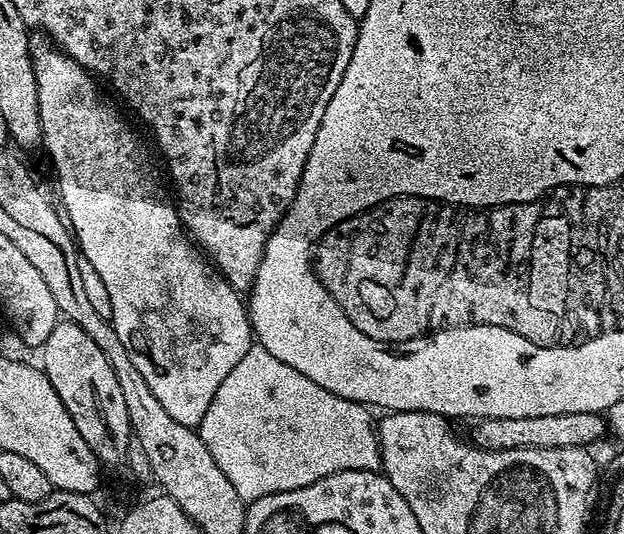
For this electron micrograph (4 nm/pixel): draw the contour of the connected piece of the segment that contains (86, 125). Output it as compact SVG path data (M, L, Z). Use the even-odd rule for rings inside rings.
M37 43L32 48L32 57L35 81L38 83L43 147L49 150L53 167L57 170L57 183L61 186L60 206L63 211L65 206L64 214L80 254L88 266L89 263L93 266L98 281L105 286L110 305L125 307L127 314L137 315L137 327L141 331L165 331L169 323L173 323L169 327L169 339L173 342L174 360L165 351L145 351L139 355L139 363L143 377L151 393L155 393L159 405L163 405L175 421L196 428L215 397L215 389L223 385L227 373L231 373L231 369L235 369L235 365L239 365L250 347L254 346L255 336L246 304L195 246L194 240L181 225L176 206L161 196L160 189L149 176L153 163L149 160L148 149L137 140L136 133L125 124L124 117L97 92L98 84L94 76L64 51L45 43ZM181 323L193 326L193 364L190 367L181 363L185 359L185 343L181 340L185 327Z

